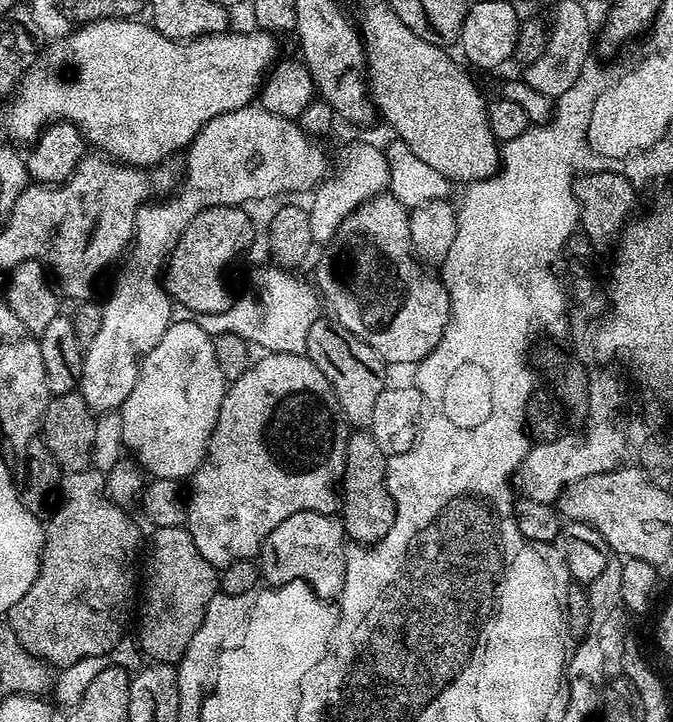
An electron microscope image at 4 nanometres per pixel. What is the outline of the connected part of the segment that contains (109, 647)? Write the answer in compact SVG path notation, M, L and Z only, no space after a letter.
M91 466L63 477L64 501L46 520L40 569L26 594L6 613L6 623L27 652L49 666L63 670L69 664L91 656L107 657L120 644L128 628L132 599L136 596L136 551L140 548L140 528L115 504L106 491L106 476Z

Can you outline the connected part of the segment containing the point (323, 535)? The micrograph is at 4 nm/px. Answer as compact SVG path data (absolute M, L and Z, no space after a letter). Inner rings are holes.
M326 512L290 514L286 522L274 526L260 548L259 571L269 585L279 586L295 580L310 585L321 598L338 598L344 593L346 533L343 523ZM336 519L336 520L335 520Z

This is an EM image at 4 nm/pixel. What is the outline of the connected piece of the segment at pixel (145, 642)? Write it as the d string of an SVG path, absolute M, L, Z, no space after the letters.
M187 527L156 528L152 536L152 573L148 576L148 597L144 600L144 629L140 632L140 644L144 647L147 659L152 662L175 665L184 657L190 646L190 638L205 627L206 615L210 600L218 592L218 572L194 546Z

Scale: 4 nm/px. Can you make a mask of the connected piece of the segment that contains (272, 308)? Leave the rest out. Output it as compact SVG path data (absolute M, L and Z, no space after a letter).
M271 266L272 268L264 268L257 278L256 284L260 289L256 292L256 300L252 296L244 296L235 301L232 307L227 308L224 312L206 312L199 317L199 324L202 330L206 330L208 335L215 338L226 334L238 334L242 339L251 342L253 345L261 344L264 350L268 352L304 352L306 346L306 338L310 334L310 326L314 326L314 322L318 318L316 312L316 300L318 304L318 292L311 283L308 284L304 280L299 280L295 275L295 271L281 268L279 266Z

